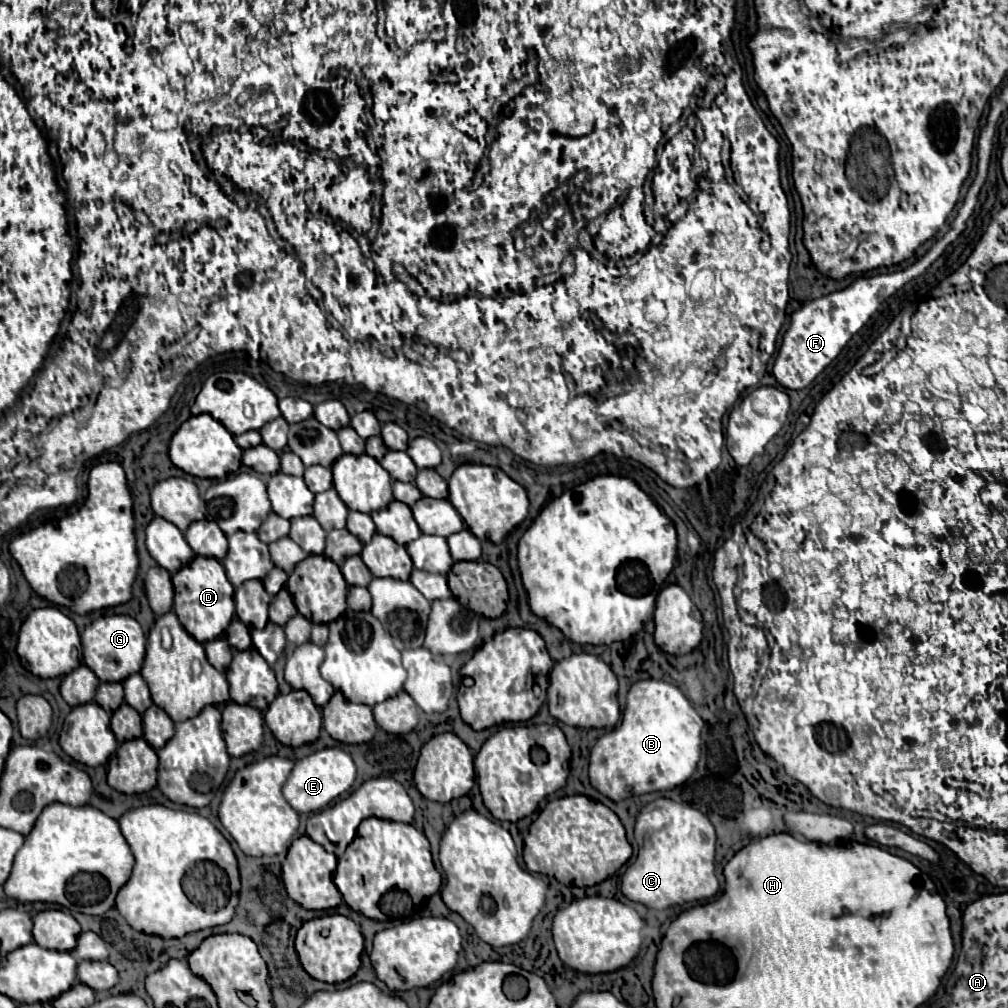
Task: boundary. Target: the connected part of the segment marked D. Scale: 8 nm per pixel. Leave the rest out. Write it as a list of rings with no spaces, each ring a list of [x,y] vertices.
[[[195,557],[187,567],[179,569],[173,575],[175,585],[175,613],[187,633],[199,639],[199,643],[207,643],[217,639],[225,633],[229,623],[235,617],[235,603],[233,603],[233,587],[223,571],[223,565],[213,557]]]

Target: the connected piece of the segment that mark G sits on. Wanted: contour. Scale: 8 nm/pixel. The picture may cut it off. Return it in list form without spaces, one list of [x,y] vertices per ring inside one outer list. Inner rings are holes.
[[[105,615],[93,621],[81,633],[83,661],[97,675],[99,681],[123,681],[133,673],[141,671],[145,659],[145,635],[141,625],[129,615]]]

